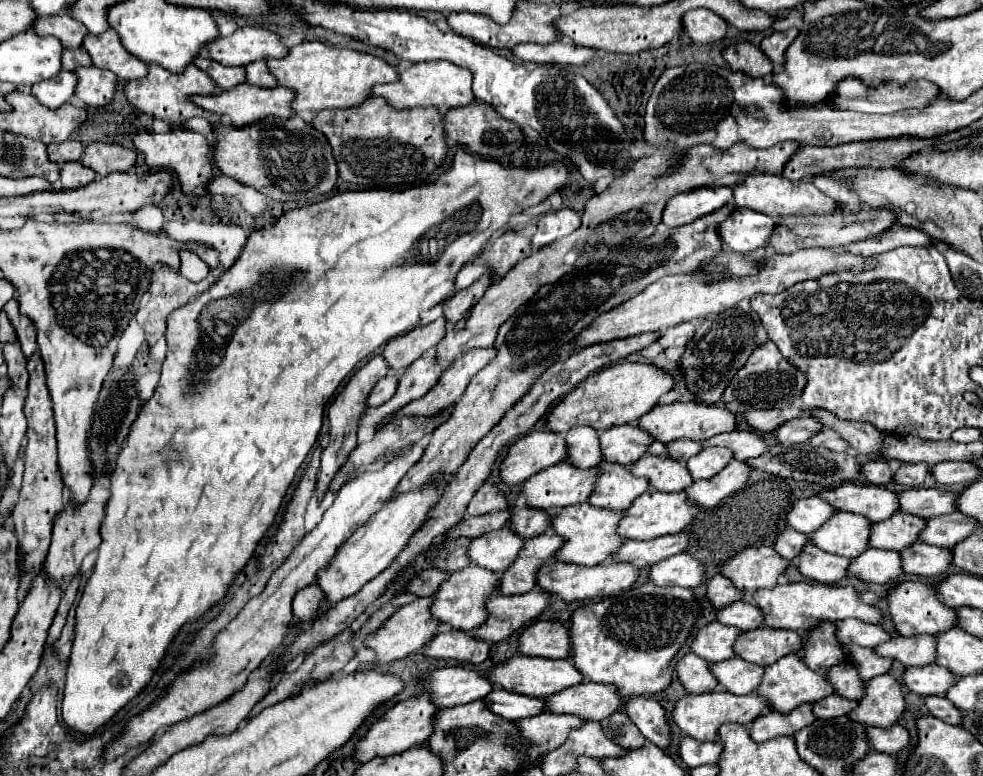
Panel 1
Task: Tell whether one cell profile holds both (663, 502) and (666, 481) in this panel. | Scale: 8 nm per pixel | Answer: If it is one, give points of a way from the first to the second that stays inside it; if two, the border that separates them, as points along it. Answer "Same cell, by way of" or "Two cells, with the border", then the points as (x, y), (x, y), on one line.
Two cells, with the border (651, 488), (665, 493), (678, 493), (686, 490)

